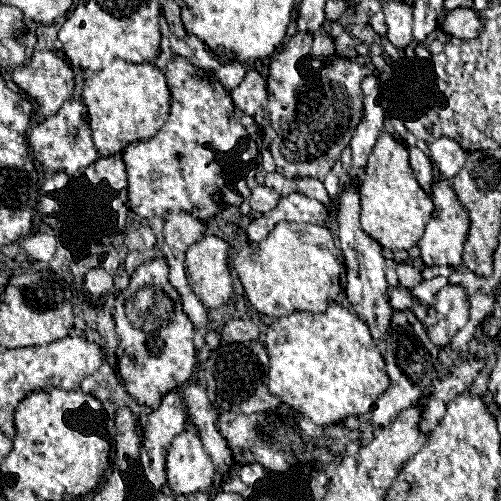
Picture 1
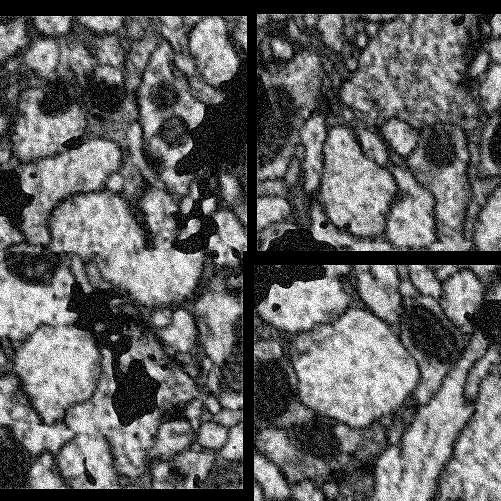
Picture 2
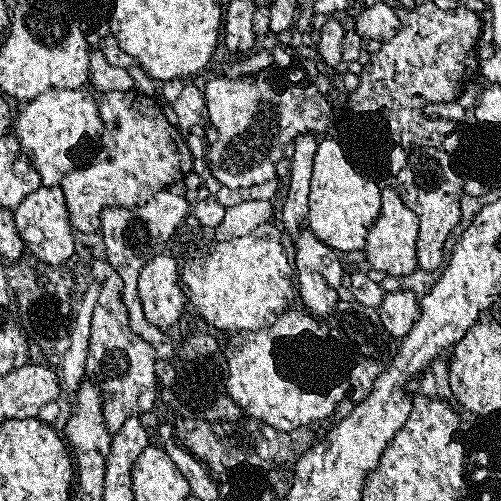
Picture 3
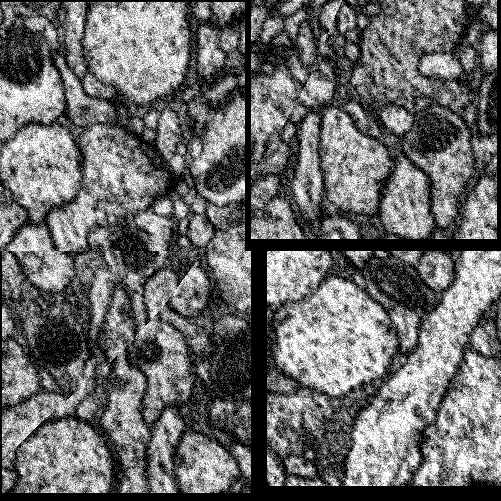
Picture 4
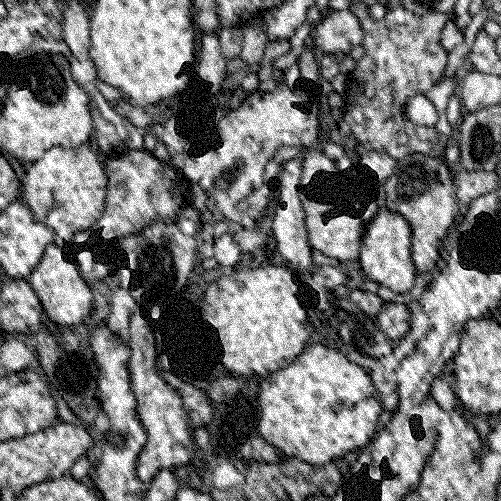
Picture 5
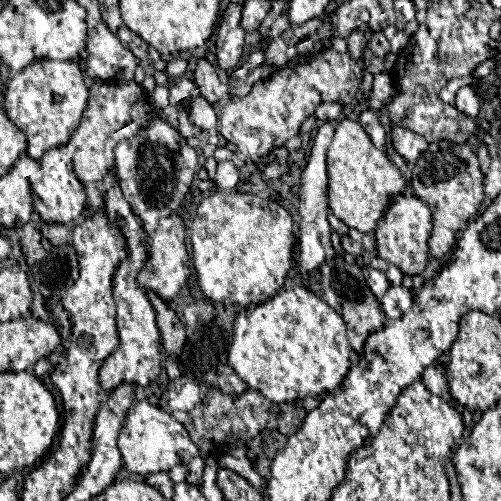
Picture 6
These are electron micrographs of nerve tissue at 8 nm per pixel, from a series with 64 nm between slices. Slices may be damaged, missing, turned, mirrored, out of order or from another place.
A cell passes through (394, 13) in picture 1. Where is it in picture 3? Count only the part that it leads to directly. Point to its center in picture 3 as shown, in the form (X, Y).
(331, 44)

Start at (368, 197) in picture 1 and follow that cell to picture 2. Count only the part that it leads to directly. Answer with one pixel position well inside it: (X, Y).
(357, 193)

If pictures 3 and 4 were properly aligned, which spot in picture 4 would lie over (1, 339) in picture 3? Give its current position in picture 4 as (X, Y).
(12, 366)

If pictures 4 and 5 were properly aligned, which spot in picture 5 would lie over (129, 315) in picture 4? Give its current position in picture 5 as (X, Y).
(146, 344)

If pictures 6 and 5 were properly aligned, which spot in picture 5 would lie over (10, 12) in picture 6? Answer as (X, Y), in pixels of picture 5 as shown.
(12, 111)

